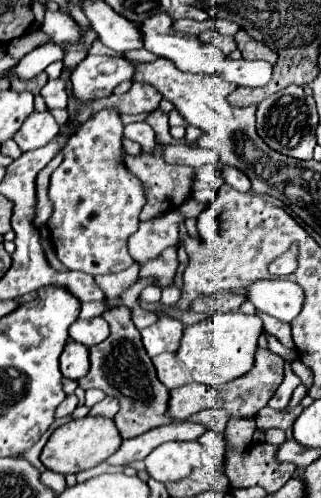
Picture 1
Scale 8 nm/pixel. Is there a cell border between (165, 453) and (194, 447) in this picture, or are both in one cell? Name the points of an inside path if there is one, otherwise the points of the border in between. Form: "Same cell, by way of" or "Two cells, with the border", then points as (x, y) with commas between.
Same cell, by way of (180, 452)

